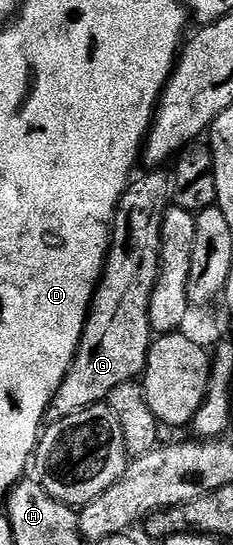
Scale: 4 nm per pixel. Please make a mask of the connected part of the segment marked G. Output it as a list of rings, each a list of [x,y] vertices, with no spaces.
[[[149,169],[144,172],[146,175],[138,174],[119,201],[109,237],[109,256],[105,258],[101,281],[97,284],[97,292],[93,294],[89,321],[85,325],[85,335],[81,338],[81,348],[77,350],[77,356],[69,366],[65,380],[59,385],[57,396],[47,409],[45,417],[49,423],[63,421],[63,417],[71,417],[71,413],[79,413],[88,407],[104,404],[111,389],[134,382],[144,372],[149,356],[149,344],[155,335],[153,327],[149,324],[149,306],[151,293],[161,272],[163,217],[171,206],[171,179],[163,172],[161,169]]]

